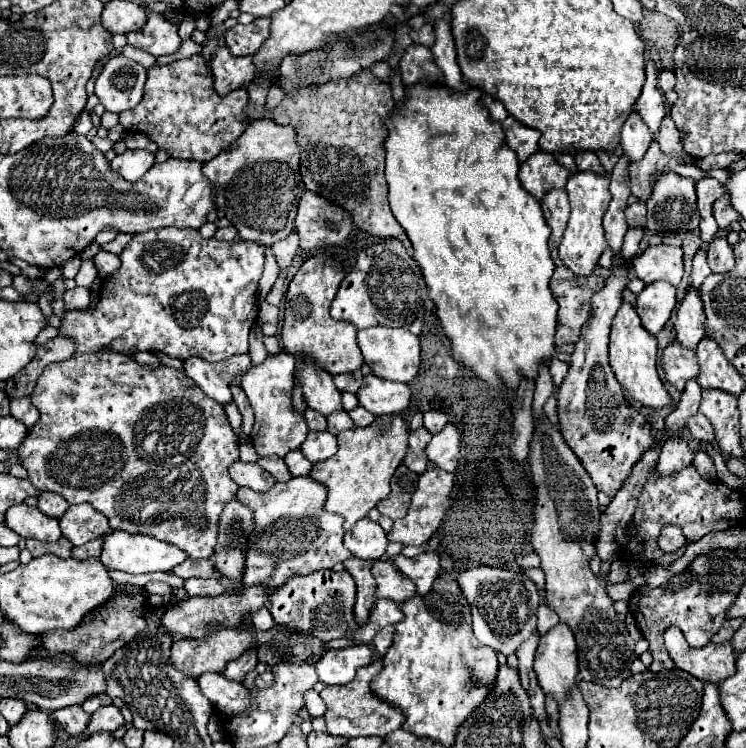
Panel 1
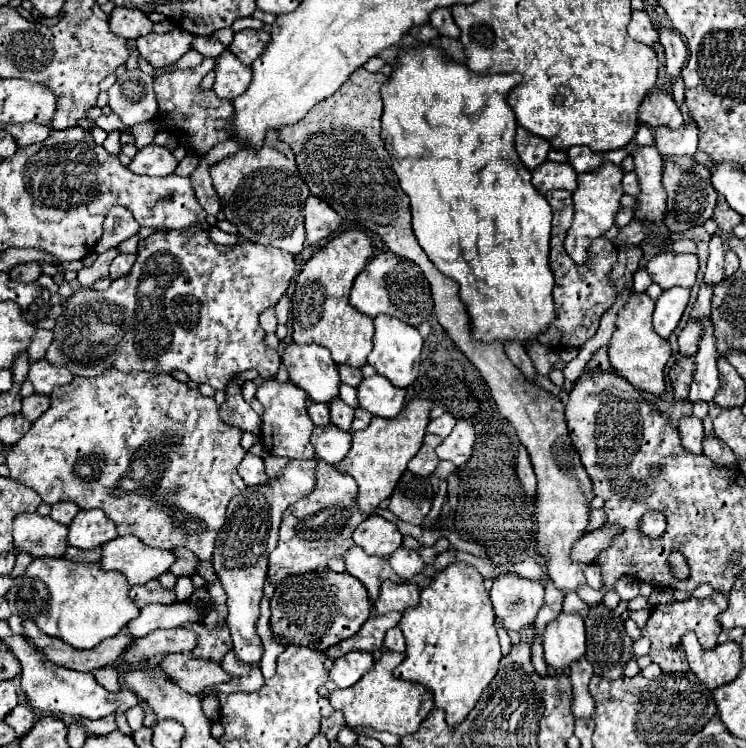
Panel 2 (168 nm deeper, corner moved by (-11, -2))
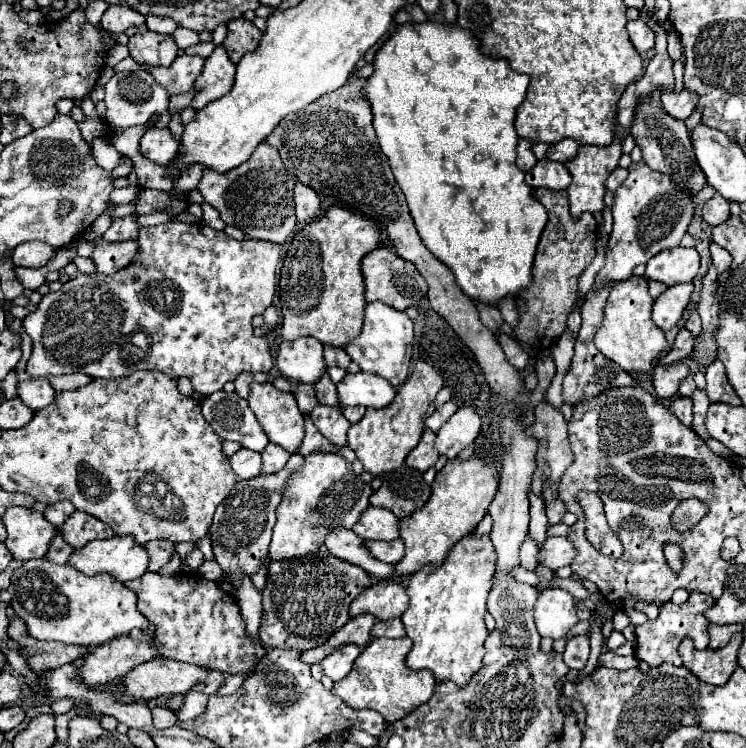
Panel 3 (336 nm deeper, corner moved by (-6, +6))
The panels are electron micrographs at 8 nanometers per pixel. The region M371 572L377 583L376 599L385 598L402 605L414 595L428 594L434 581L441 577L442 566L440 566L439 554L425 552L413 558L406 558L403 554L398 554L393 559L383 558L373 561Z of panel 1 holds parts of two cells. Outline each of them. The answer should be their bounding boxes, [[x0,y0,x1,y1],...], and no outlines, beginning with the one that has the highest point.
[[393,552,442,596],[371,558,416,605]]

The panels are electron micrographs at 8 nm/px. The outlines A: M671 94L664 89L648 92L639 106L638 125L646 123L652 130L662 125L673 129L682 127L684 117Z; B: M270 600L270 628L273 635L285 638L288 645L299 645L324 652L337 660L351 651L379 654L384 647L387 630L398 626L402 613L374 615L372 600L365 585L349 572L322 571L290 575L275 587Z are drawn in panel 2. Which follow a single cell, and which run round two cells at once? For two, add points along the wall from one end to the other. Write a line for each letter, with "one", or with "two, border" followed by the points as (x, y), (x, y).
A: one
B: two, border (372, 613), (353, 635), (347, 639), (342, 639), (323, 651)

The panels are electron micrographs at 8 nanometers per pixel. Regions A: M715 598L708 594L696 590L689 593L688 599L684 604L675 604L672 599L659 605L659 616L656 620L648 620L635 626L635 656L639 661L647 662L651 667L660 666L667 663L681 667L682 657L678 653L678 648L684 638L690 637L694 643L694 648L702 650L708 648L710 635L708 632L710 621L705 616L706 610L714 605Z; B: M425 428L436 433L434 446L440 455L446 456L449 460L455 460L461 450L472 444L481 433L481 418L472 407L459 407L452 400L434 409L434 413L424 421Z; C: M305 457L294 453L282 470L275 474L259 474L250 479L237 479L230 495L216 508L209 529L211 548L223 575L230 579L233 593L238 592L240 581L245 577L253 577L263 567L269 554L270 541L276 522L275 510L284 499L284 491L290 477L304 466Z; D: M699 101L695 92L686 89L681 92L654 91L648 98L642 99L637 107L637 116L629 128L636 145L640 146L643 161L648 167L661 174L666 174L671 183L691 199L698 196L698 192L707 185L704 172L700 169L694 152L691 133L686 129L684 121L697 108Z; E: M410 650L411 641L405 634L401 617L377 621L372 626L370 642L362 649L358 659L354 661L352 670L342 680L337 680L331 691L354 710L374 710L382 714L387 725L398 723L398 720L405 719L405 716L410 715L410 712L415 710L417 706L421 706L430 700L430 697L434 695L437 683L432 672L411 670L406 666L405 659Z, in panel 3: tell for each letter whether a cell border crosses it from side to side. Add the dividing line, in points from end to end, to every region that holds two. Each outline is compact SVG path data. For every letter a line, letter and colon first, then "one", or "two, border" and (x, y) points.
A: one
B: two, border (459, 408), (446, 420), (436, 433)
C: one
D: two, border (661, 93), (660, 102), (662, 108), (672, 118), (678, 119), (683, 123)
E: two, border (405, 636), (396, 638), (371, 637)

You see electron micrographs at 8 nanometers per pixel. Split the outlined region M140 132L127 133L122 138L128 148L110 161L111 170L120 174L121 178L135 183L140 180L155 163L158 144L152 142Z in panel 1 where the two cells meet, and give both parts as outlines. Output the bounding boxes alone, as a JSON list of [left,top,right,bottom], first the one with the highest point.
[[122,132,158,155],[110,149,155,183]]

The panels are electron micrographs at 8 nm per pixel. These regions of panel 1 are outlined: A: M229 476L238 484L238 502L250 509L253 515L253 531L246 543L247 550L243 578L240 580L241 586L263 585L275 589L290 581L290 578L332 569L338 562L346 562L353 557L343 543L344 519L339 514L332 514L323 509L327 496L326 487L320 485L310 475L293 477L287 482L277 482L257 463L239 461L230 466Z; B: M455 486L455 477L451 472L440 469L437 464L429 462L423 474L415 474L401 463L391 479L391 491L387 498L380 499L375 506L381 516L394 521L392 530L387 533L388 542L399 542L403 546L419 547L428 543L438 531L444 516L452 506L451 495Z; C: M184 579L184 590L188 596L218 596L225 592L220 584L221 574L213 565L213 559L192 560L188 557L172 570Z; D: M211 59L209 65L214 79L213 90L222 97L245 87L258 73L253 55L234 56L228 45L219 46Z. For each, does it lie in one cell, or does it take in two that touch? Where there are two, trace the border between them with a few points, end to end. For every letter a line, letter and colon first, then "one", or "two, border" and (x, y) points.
A: two, border (277, 483), (274, 483), (265, 491), (255, 491), (249, 487), (239, 487)
B: two, border (419, 475), (407, 512), (394, 521)
C: two, border (184, 580), (187, 577), (194, 576), (219, 580)
D: one

